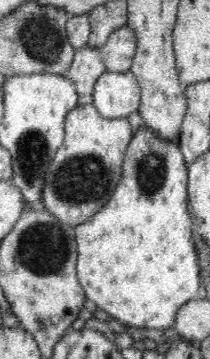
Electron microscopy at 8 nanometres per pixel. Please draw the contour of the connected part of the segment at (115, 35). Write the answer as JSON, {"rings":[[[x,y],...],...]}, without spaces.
{"rings":[[[123,26],[108,36],[107,42],[97,48],[107,72],[125,73],[132,67],[136,53],[136,36],[128,26]]]}

